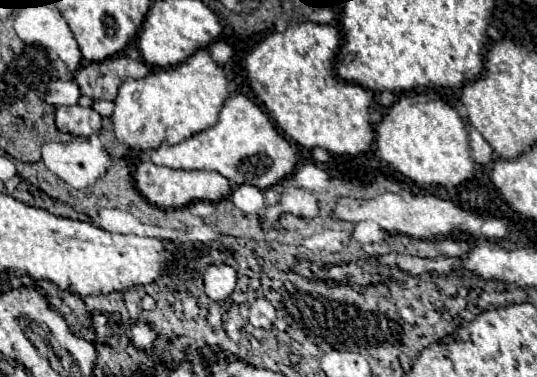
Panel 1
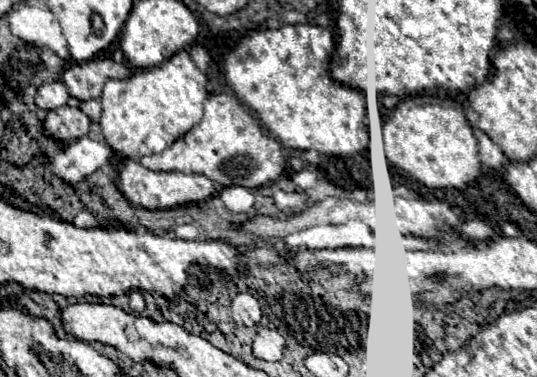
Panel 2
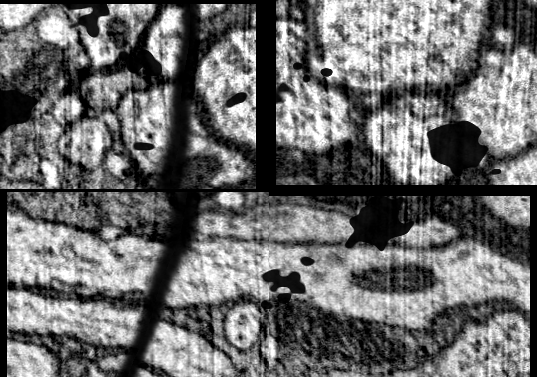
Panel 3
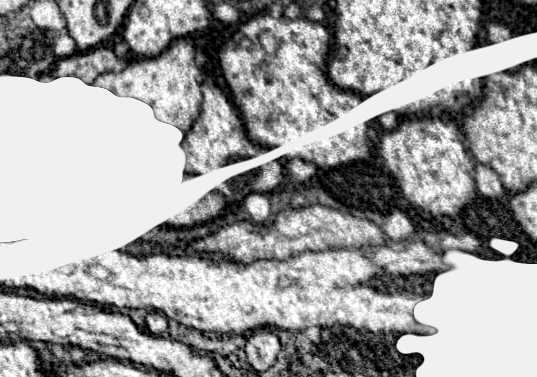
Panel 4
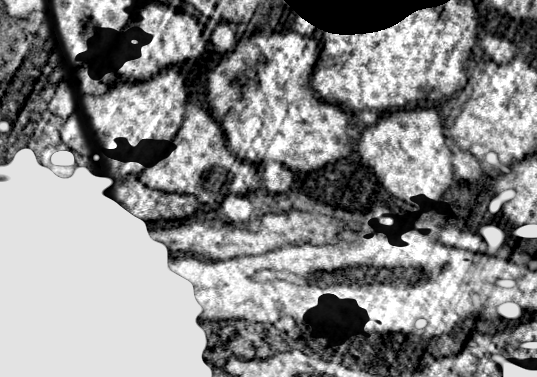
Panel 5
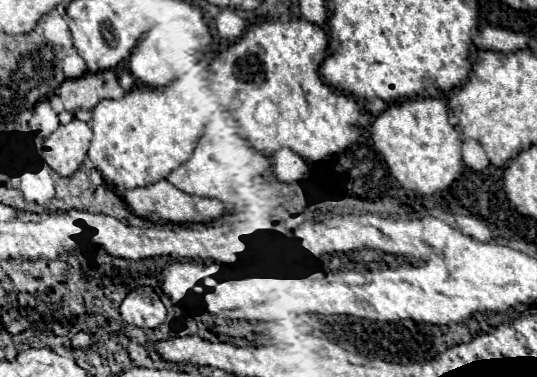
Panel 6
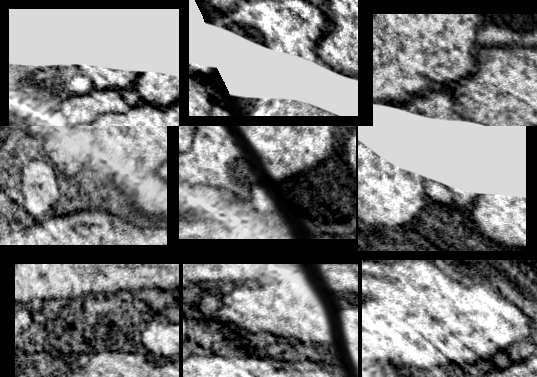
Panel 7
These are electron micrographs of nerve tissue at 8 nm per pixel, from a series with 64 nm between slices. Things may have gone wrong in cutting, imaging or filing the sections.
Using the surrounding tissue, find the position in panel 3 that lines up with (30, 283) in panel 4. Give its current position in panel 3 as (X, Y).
(55, 277)

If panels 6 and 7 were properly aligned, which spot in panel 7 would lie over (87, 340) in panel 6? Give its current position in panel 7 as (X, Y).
(107, 375)

